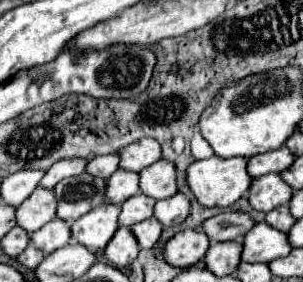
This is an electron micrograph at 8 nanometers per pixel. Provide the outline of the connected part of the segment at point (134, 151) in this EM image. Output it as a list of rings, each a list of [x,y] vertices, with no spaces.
[[[143,138],[139,142],[133,142],[125,146],[125,150],[119,152],[121,156],[121,168],[131,172],[141,172],[143,168],[155,164],[161,158],[161,146],[155,138]]]

